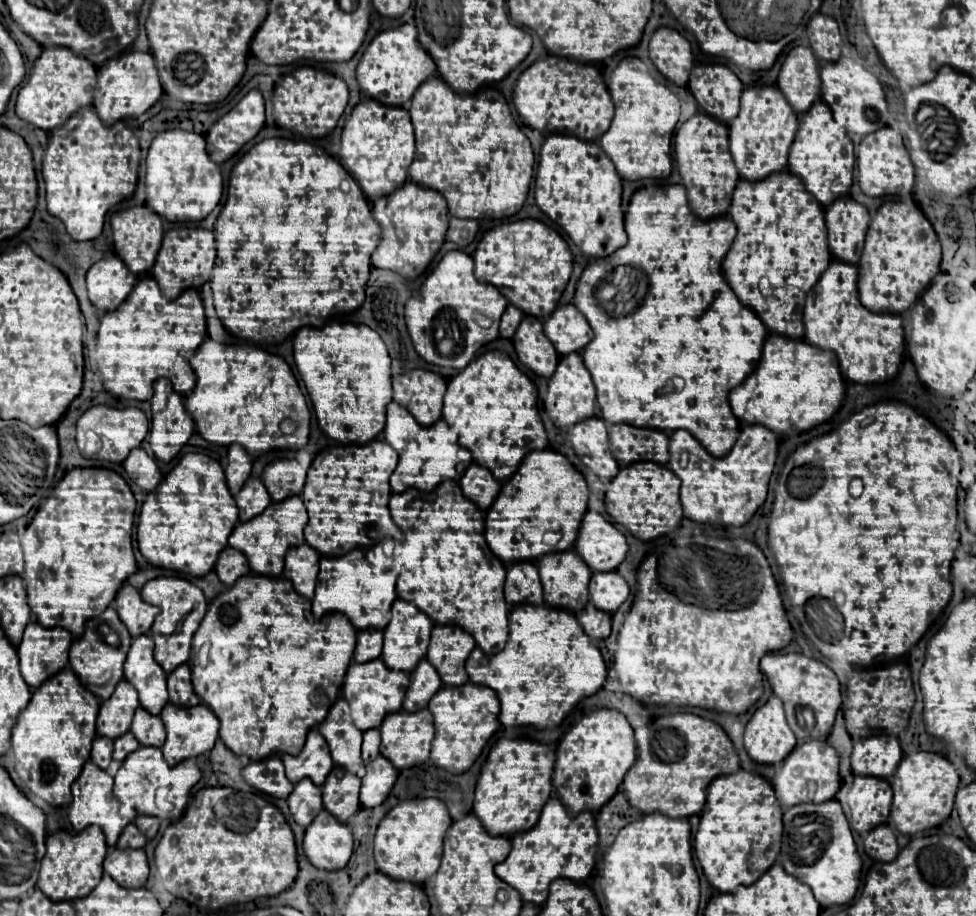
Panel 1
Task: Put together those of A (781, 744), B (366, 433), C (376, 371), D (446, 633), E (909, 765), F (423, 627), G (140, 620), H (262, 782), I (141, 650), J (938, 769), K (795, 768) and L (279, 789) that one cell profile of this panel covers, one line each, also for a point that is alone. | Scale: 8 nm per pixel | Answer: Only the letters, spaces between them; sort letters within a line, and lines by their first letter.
A
B C
D
E J
F
G
H L
I
K

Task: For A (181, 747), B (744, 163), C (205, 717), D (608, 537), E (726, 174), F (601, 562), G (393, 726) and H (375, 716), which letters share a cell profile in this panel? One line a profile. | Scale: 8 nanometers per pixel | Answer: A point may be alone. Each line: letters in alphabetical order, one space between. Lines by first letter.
A C
B
D F
E
G
H

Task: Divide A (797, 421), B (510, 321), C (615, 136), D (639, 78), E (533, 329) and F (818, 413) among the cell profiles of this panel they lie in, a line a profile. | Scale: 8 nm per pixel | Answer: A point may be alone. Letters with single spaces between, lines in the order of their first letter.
A F
B
C D
E

